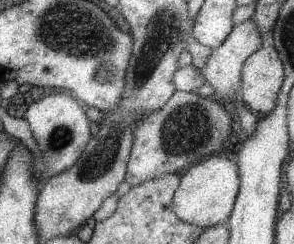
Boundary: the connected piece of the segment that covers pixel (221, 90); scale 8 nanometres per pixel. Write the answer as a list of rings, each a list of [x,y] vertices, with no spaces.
[[[248,18],[239,25],[234,26],[231,32],[228,33],[228,37],[225,37],[220,45],[211,49],[206,64],[199,70],[201,71],[201,76],[205,79],[205,84],[211,85],[214,88],[214,92],[210,96],[212,100],[222,103],[223,101],[220,99],[230,97],[230,102],[234,103],[231,96],[238,91],[242,62],[251,53],[260,49],[260,46],[265,41],[266,39],[257,30],[256,24],[251,18]]]

